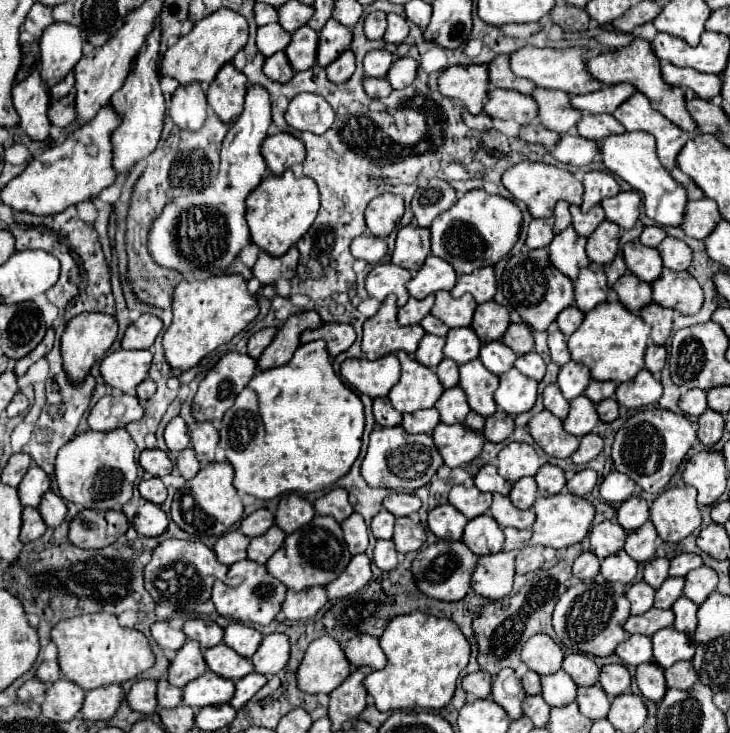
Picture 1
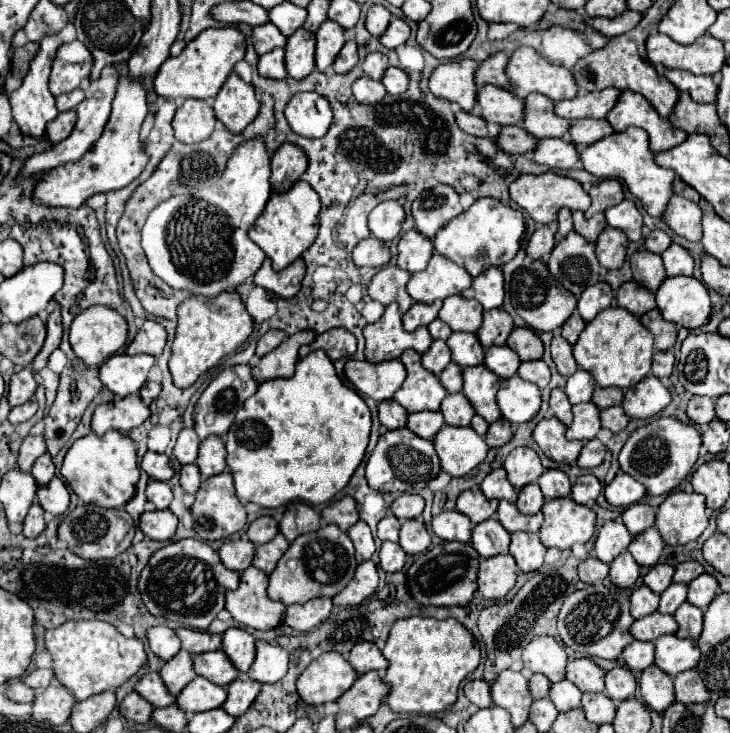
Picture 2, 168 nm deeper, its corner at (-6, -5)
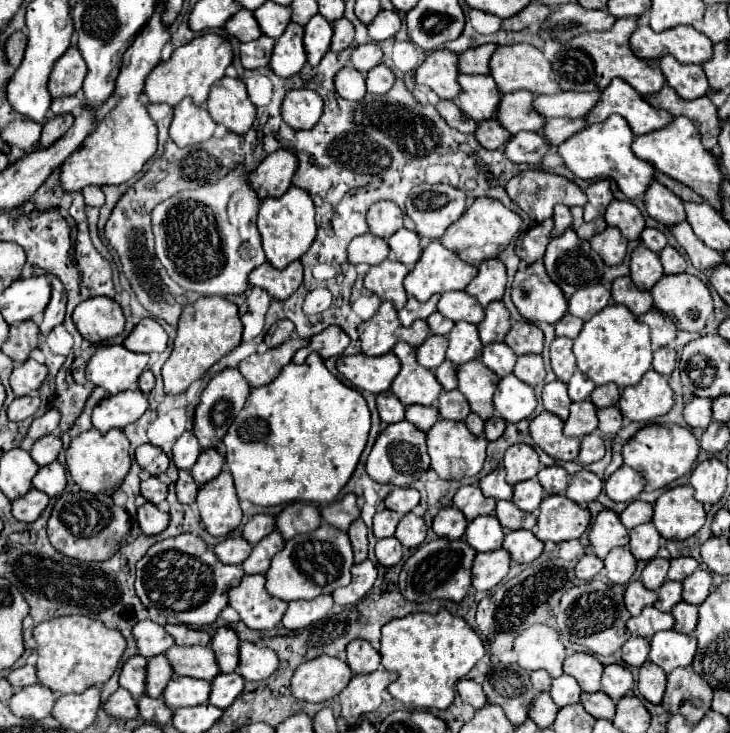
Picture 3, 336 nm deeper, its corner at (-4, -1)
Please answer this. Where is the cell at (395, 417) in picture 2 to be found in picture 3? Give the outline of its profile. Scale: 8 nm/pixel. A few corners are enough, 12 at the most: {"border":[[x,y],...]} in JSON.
{"border":[[390,390],[378,394],[382,422],[404,418],[404,406]]}

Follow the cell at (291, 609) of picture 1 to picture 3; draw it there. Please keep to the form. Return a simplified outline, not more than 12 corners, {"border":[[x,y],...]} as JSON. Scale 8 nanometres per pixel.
{"border":[[332,596],[290,602],[282,618],[288,630],[322,620],[334,606]]}

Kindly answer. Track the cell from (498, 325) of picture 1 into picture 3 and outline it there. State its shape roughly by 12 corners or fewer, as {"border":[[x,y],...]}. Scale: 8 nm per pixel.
{"border":[[502,300],[486,306],[482,344],[504,342],[512,326]]}

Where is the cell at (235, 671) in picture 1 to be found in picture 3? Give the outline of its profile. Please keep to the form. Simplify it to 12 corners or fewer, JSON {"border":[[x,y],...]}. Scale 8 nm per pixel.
{"border":[[172,646],[164,652],[176,676],[212,682],[220,674],[208,646]]}

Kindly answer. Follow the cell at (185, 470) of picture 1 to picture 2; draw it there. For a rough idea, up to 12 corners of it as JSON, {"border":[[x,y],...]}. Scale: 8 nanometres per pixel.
{"border":[[196,464],[182,466],[180,486],[196,494],[202,482]]}

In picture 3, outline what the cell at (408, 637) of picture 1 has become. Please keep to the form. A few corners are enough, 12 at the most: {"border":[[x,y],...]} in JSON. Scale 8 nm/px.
{"border":[[448,610],[382,626],[388,692],[448,708],[484,652]]}

